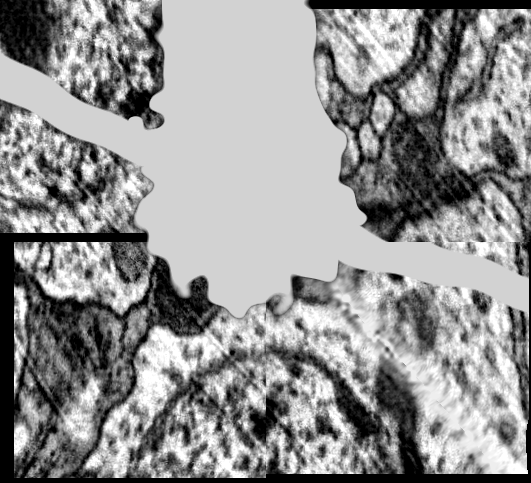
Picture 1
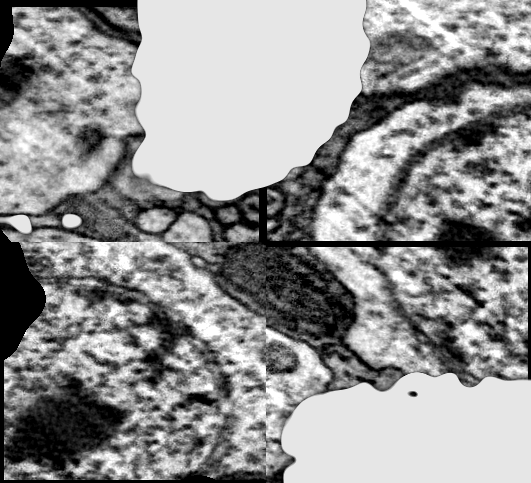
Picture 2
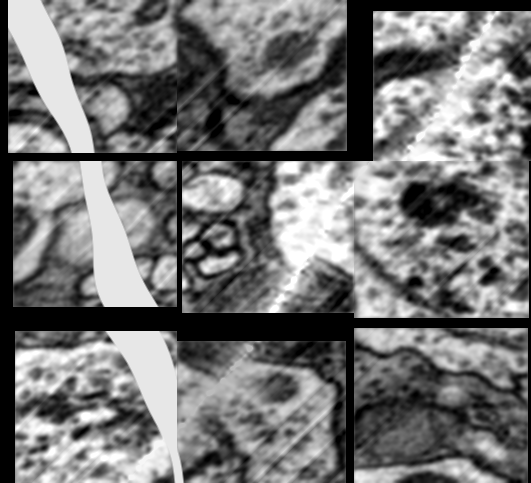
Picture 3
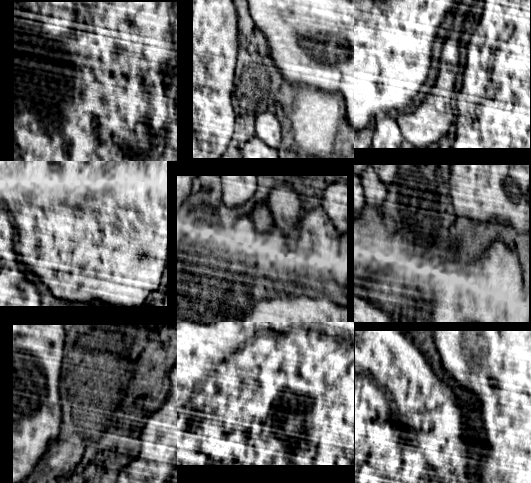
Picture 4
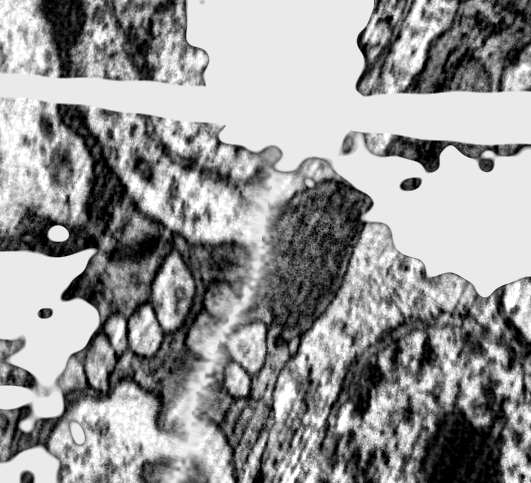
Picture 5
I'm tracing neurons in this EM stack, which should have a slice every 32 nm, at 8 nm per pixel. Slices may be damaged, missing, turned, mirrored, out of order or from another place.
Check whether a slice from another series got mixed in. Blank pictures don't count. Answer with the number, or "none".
none

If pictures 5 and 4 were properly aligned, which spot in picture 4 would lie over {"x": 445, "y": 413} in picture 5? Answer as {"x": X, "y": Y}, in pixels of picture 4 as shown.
{"x": 57, "y": 124}

